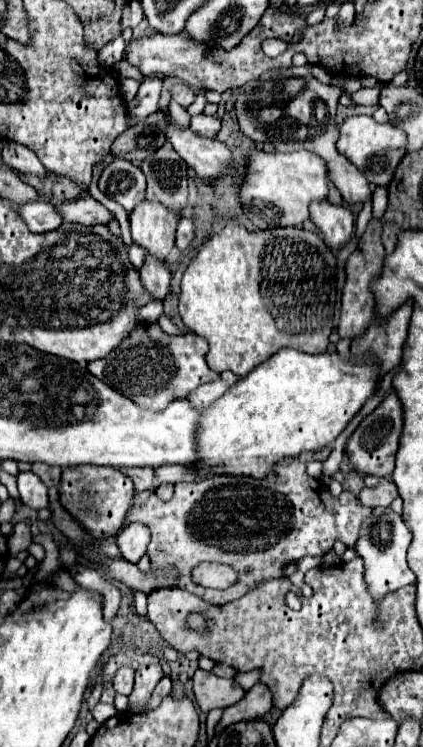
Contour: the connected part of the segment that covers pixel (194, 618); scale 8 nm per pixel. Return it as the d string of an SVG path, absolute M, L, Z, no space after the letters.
M192 613L192 615L188 615L188 619L186 619L188 627L194 629L194 631L198 631L198 633L204 633L204 631L206 631L206 627L208 627L206 621L208 621L208 619L204 619L204 615L200 615L200 613Z

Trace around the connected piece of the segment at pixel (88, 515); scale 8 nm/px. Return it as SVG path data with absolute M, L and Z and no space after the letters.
M78 465L78 467L68 467L62 471L60 503L66 511L76 515L76 519L94 539L114 535L122 527L122 519L130 509L132 497L134 497L134 483L120 469Z

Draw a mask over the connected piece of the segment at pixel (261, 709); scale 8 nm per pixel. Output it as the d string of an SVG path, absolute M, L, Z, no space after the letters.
M258 681L250 691L246 691L246 695L236 705L224 709L222 719L216 725L216 729L224 729L224 727L228 727L236 721L244 721L244 719L264 717L270 709L272 709L272 691L270 691L270 687L266 687L266 683Z

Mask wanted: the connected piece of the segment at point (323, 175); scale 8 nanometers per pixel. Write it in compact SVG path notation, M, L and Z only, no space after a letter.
M252 151L246 181L240 189L240 203L244 213L258 229L272 227L302 227L310 219L310 203L328 199L330 185L328 165L310 151L266 153Z

